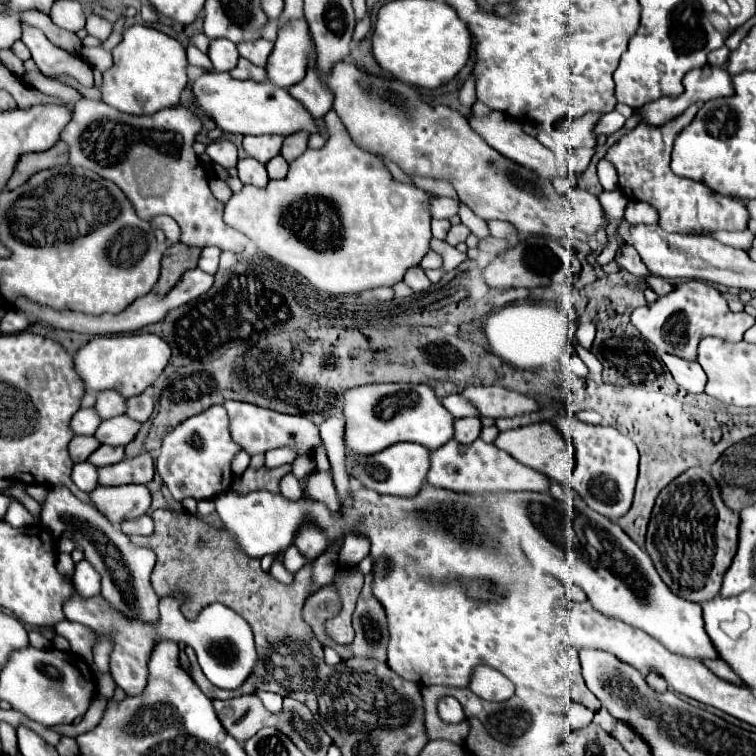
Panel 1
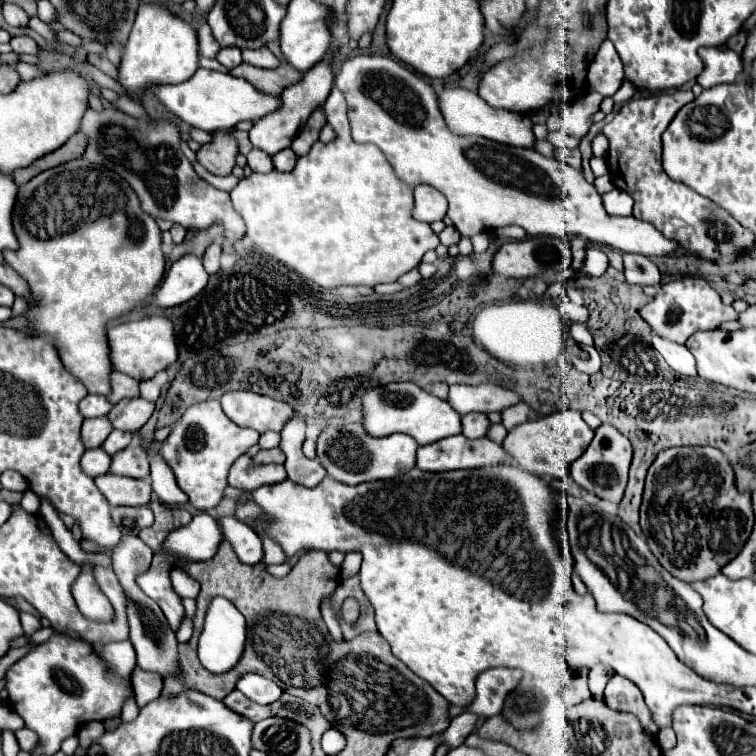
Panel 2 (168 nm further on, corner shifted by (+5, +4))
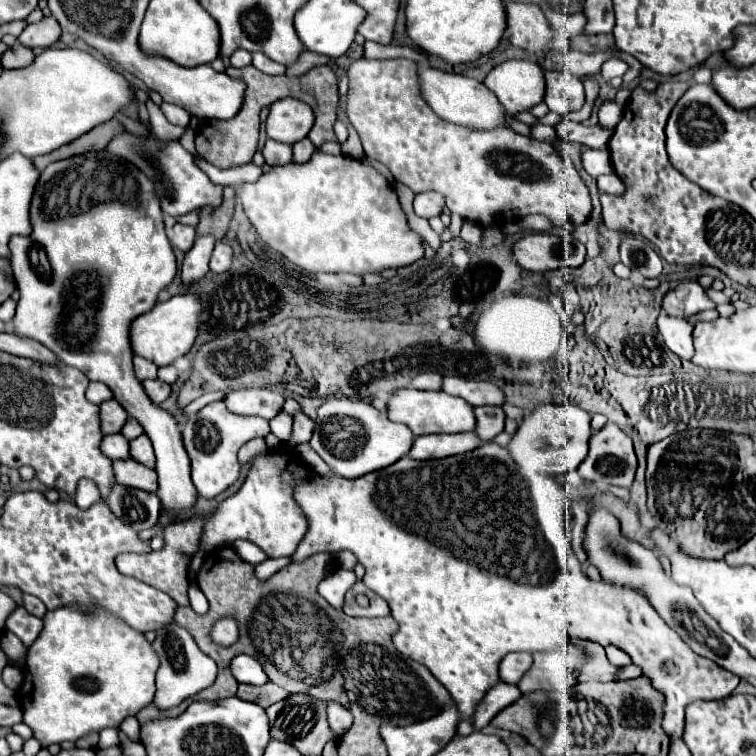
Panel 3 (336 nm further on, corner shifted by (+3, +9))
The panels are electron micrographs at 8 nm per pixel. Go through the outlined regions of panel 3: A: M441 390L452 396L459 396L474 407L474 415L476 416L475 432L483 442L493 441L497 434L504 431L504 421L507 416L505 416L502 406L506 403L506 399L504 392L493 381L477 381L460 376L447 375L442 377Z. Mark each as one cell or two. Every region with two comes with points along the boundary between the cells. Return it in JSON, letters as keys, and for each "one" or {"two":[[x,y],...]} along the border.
{"A":{"two":[[474,407],[487,404],[499,405],[501,407]]}}

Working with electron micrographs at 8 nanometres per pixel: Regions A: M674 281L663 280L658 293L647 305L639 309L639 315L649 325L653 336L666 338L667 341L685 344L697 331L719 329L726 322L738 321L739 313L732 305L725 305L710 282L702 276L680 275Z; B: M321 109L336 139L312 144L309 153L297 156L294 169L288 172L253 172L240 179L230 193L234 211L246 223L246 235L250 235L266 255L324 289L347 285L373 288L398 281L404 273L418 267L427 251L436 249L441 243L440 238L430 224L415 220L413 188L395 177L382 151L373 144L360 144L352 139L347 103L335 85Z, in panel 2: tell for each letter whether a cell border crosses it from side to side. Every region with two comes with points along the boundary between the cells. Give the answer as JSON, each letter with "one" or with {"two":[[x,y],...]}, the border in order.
{"A":"one","B":"one"}

